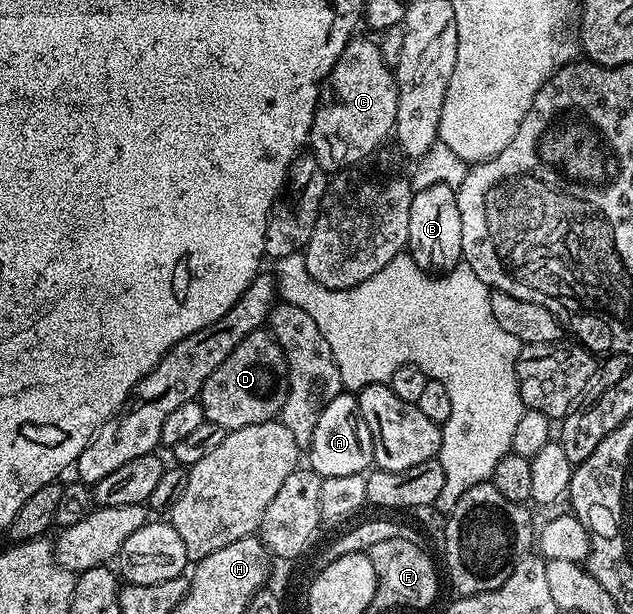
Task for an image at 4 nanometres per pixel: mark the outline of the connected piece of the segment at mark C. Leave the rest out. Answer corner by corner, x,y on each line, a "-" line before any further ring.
352,36
345,52
335,62
325,83
315,123
309,135
313,153
324,170
351,168
367,158
386,138
392,137
397,116
399,86
395,83
392,67
381,56
374,37

